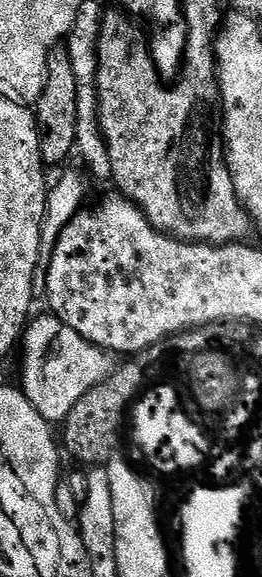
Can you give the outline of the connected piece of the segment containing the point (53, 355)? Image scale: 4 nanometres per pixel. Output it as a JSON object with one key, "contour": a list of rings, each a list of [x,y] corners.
{"contour":[[[53,314],[45,315],[35,315],[27,323],[25,332],[22,333],[20,341],[22,381],[20,381],[20,387],[22,393],[28,398],[28,402],[32,402],[32,406],[36,406],[38,413],[50,425],[58,426],[68,419],[72,408],[76,406],[76,402],[79,402],[80,398],[88,394],[97,384],[104,383],[109,378],[110,374],[114,372],[116,364],[110,361],[113,360],[111,353],[107,352],[105,348],[98,348],[94,344],[89,344],[84,338],[80,338],[80,334],[76,334],[76,330],[72,330],[72,326],[65,324],[60,317]]]}

